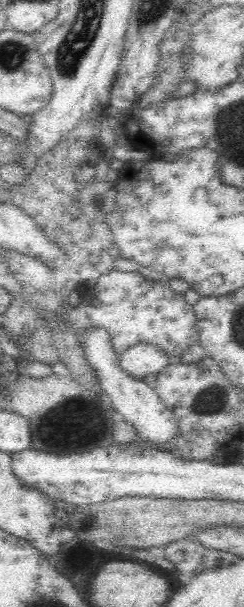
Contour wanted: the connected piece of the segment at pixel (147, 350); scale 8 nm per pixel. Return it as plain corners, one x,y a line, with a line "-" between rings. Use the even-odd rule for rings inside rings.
138,343
117,353
117,362
127,375
138,380
151,380
164,371
171,358
153,344

